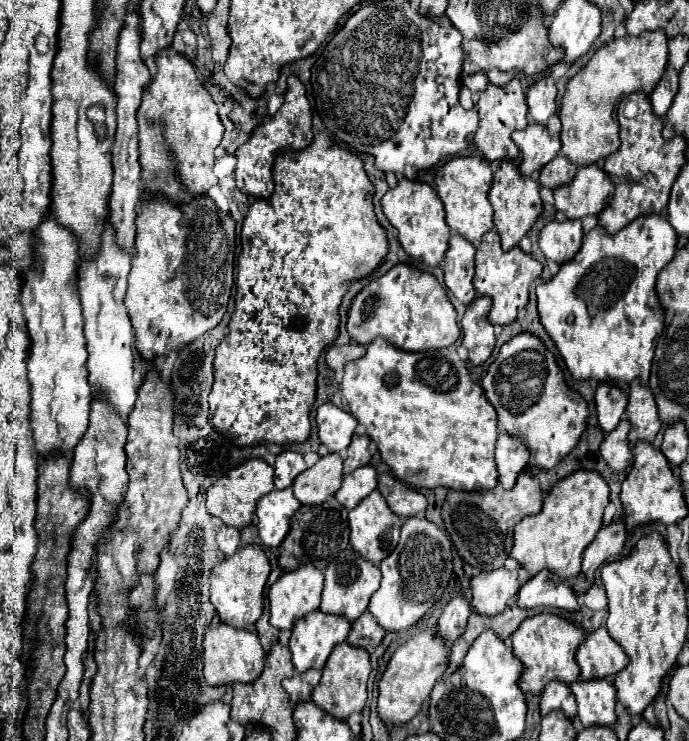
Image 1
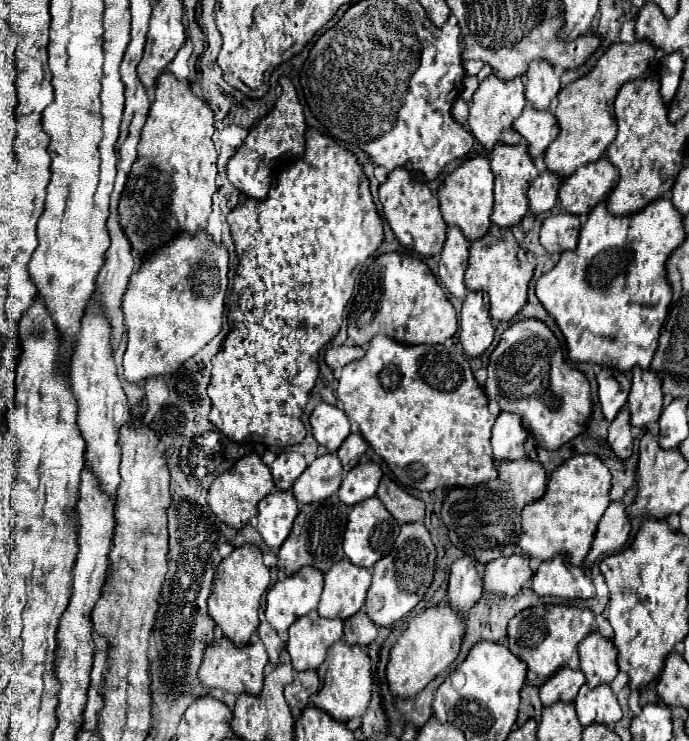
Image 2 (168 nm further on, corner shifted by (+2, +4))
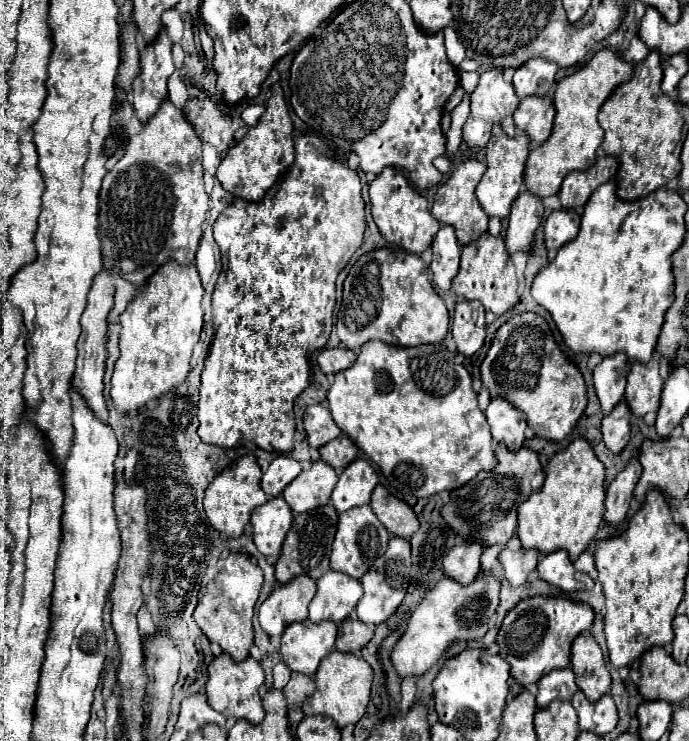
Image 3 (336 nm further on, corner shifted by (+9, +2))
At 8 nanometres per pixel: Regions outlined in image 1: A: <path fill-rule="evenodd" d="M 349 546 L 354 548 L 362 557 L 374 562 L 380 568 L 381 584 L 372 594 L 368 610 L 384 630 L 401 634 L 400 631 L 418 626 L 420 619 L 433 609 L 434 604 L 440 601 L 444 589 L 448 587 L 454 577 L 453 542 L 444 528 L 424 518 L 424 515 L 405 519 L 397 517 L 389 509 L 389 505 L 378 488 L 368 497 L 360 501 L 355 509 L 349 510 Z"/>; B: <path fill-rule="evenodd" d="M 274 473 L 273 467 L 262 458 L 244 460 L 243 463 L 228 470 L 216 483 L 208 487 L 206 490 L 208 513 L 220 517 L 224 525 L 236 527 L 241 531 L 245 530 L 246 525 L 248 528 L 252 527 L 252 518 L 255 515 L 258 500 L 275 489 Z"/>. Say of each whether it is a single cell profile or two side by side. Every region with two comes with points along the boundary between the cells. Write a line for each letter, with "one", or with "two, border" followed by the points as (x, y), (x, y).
A: two, border (403, 519), (398, 542), (379, 565)
B: one

